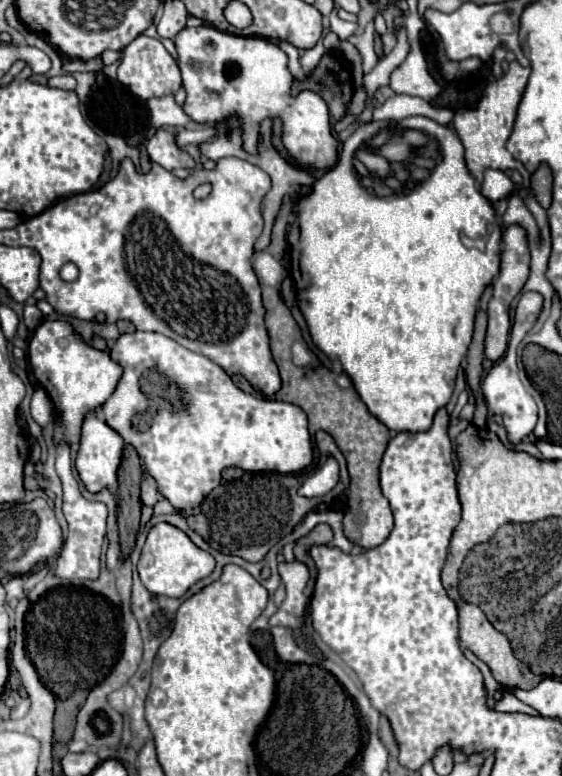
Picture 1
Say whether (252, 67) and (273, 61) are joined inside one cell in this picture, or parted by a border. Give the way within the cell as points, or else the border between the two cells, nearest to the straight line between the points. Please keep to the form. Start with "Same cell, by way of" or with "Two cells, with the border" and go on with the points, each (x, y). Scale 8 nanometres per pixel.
Same cell, by way of (263, 70)

